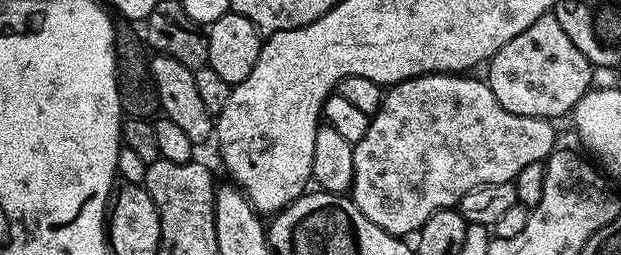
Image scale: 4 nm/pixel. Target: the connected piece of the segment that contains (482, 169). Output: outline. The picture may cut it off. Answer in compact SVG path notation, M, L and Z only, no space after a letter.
M424 73L418 75L416 79L407 79L403 83L388 86L383 96L383 103L379 106L379 112L370 116L365 129L365 137L361 137L361 141L354 144L353 181L349 198L357 205L357 209L361 209L361 213L365 213L365 217L369 217L369 221L373 221L373 225L381 225L381 229L385 229L390 235L414 236L425 225L425 221L429 221L429 217L433 217L433 213L458 208L461 197L465 197L465 193L469 193L469 189L477 189L481 185L512 182L517 177L517 173L521 173L521 169L525 169L525 165L543 163L547 156L556 150L556 124L552 120L509 113L509 109L505 109L505 105L501 105L501 101L497 101L493 89L487 82L482 78L467 78L471 77L463 73Z

